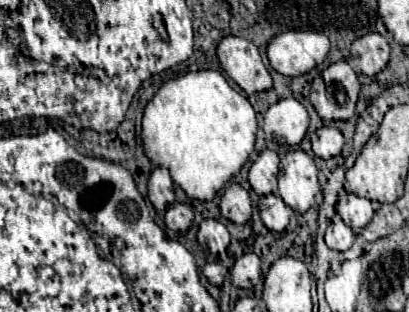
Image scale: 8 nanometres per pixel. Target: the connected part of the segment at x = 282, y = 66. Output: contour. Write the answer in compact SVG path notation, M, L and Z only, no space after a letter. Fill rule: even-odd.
M284 31L266 49L270 65L286 75L298 77L320 65L330 49L328 37L316 31Z

